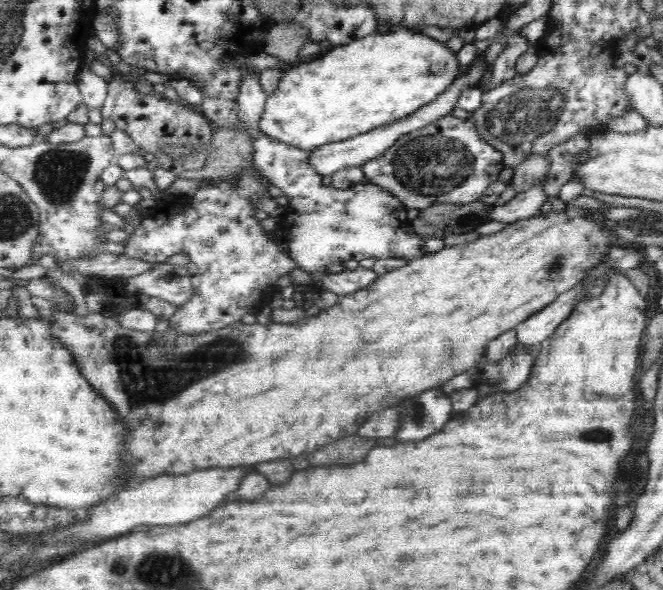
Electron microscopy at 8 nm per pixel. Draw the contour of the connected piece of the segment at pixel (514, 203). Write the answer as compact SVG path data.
M546 178L532 185L532 188L517 193L511 201L499 207L495 206L488 214L488 219L494 222L514 223L522 218L532 218L540 214L542 204L548 202L548 194L544 191L545 182Z

